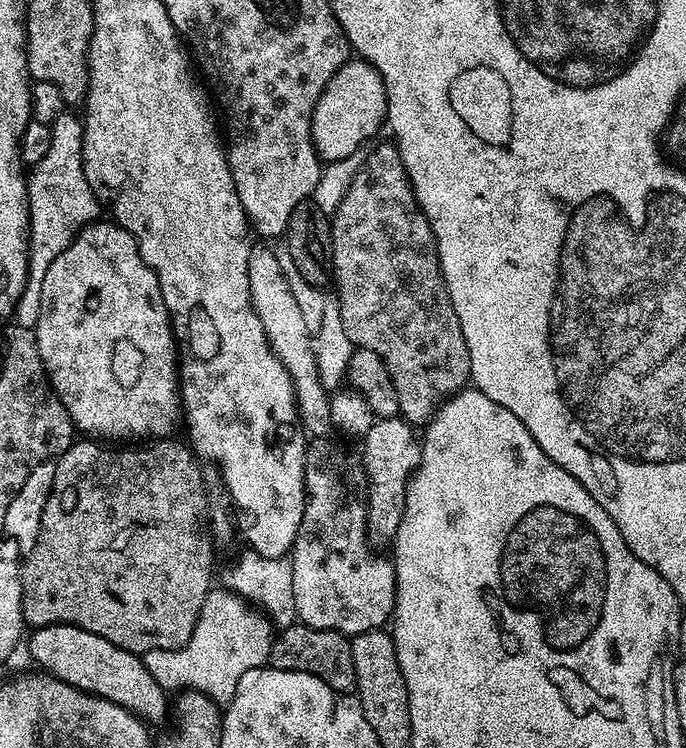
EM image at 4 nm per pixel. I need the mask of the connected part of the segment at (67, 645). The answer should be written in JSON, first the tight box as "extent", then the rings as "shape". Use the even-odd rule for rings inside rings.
{"extent":[26,624,169,722],"shape":[[[47,624],[31,634],[32,637],[27,637],[26,648],[28,644],[29,654],[47,675],[122,706],[144,722],[160,720],[167,712],[169,715],[169,693],[154,680],[137,653],[122,650],[122,646],[114,646],[114,642],[73,624]]]}

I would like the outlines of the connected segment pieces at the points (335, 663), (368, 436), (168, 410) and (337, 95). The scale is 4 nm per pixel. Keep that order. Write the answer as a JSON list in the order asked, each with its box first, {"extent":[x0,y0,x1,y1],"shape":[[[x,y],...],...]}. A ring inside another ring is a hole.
[{"extent":[268,622,356,694],"shape":[[[295,622],[289,628],[281,628],[275,633],[268,659],[273,668],[309,672],[319,676],[322,682],[329,684],[338,693],[352,694],[356,691],[352,642],[341,632],[311,628],[308,624]]]},{"extent":[362,415,421,541],"shape":[[[395,415],[377,419],[372,428],[362,436],[362,459],[364,472],[368,476],[368,535],[373,541],[391,541],[404,520],[408,481],[420,465],[421,441],[416,440],[412,432],[415,432],[413,425]]]},{"extent":[35,222,182,442],"shape":[[[109,222],[109,224],[89,223],[77,232],[76,237],[50,262],[50,270],[46,270],[46,278],[42,278],[42,302],[40,313],[35,326],[36,341],[38,342],[38,354],[42,354],[44,369],[48,372],[48,381],[56,392],[56,397],[66,406],[73,425],[80,428],[81,433],[92,438],[103,438],[108,442],[128,442],[131,436],[148,436],[152,438],[164,438],[179,421],[182,416],[180,403],[180,386],[178,383],[178,341],[172,330],[172,317],[168,315],[168,307],[162,298],[162,290],[158,286],[158,278],[154,270],[144,261],[142,254],[136,245],[136,239],[128,233],[121,224]]]},{"extent":[312,58,388,162],"shape":[[[359,58],[349,60],[332,76],[330,82],[324,87],[312,111],[312,141],[315,142],[316,151],[326,162],[341,160],[353,152],[359,151],[360,144],[372,137],[376,130],[387,119],[388,103],[386,102],[385,84],[381,74],[372,64]]]}]

